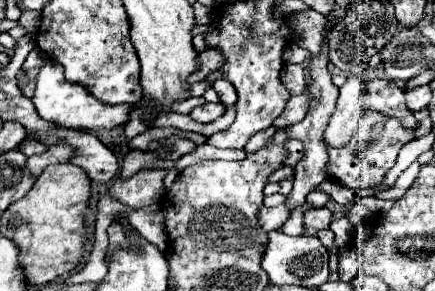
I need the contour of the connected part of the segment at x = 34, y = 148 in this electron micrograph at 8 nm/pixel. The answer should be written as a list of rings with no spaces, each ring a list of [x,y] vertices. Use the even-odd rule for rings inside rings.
[[[28,137],[28,139],[24,141],[24,147],[22,147],[22,143],[20,143],[20,151],[22,151],[26,157],[32,157],[32,155],[40,155],[40,153],[44,153],[46,147],[44,147],[42,143],[34,141],[32,137]]]

